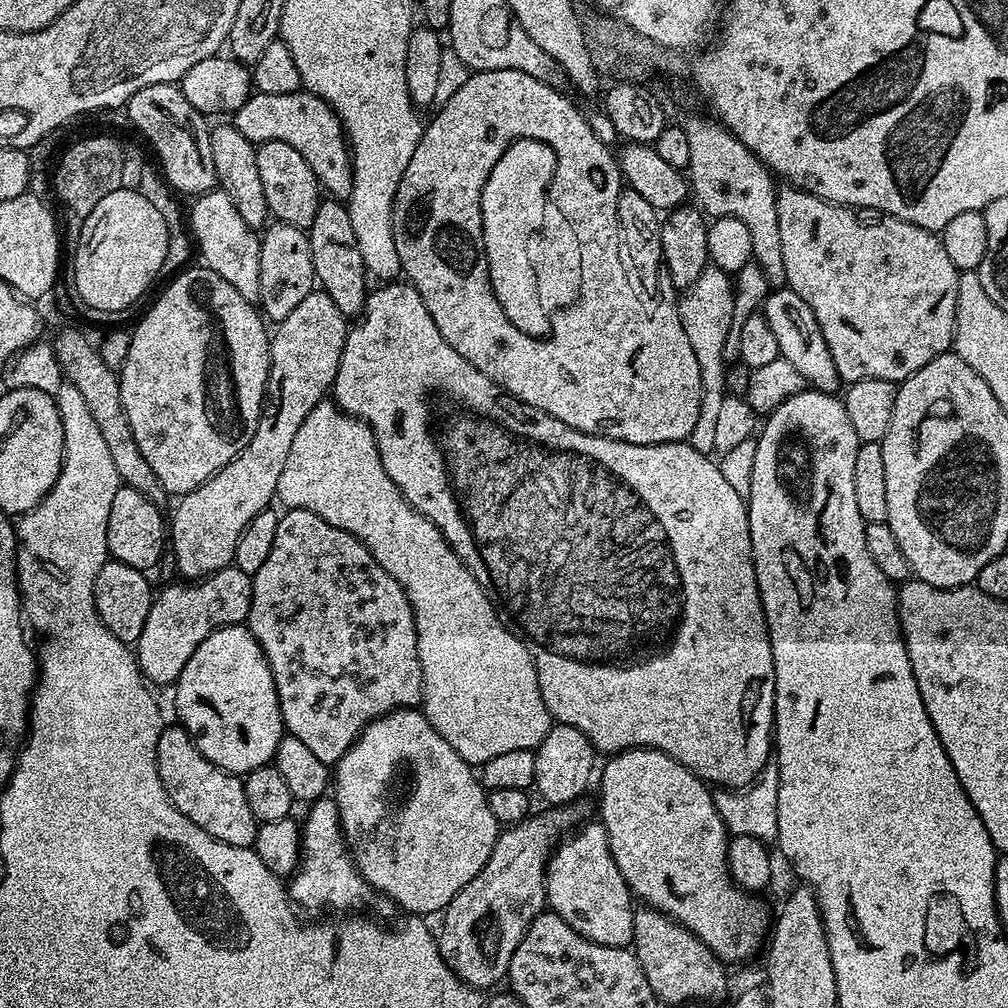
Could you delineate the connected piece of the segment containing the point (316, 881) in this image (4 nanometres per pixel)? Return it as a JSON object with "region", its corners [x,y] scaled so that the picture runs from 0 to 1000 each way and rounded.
{"region":[[[318,792],[309,795],[306,811],[300,813],[300,848],[298,860],[288,873],[288,889],[299,902],[334,901],[334,906],[345,907],[348,901],[357,901],[365,893],[367,882],[345,843],[341,825],[337,822],[337,809],[332,793]]]}

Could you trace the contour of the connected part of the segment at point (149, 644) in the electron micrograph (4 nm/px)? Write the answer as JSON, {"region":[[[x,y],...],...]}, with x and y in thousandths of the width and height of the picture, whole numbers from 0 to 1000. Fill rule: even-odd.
{"region":[[[227,562],[193,577],[178,578],[160,587],[158,584],[149,601],[149,609],[145,609],[145,621],[141,621],[141,629],[133,640],[139,670],[151,681],[174,680],[196,640],[204,637],[212,625],[242,619],[248,609],[250,572],[238,563]]]}

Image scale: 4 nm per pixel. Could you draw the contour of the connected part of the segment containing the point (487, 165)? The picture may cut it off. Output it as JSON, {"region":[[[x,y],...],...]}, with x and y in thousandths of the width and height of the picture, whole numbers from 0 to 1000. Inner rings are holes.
{"region":[[[486,69],[485,71],[469,70],[458,85],[454,85],[452,92],[436,104],[433,116],[427,118],[421,124],[421,132],[415,141],[415,149],[407,156],[407,165],[403,165],[403,173],[399,173],[399,181],[395,181],[395,192],[391,196],[391,208],[389,209],[389,223],[391,224],[391,244],[395,248],[397,257],[397,269],[403,275],[404,281],[415,288],[419,300],[423,300],[423,308],[427,308],[427,315],[431,315],[431,323],[435,323],[435,328],[466,363],[471,363],[473,367],[478,367],[482,375],[486,375],[495,385],[506,390],[510,395],[514,395],[520,401],[530,403],[550,415],[554,419],[562,419],[563,425],[568,425],[574,429],[580,429],[586,433],[604,433],[607,437],[616,437],[626,440],[673,440],[684,436],[686,428],[688,427],[689,419],[692,418],[693,404],[696,403],[696,371],[693,369],[692,358],[688,353],[688,344],[681,333],[655,333],[647,345],[639,345],[639,349],[623,349],[623,341],[615,341],[619,349],[611,349],[611,341],[607,341],[607,349],[579,349],[579,345],[574,343],[574,336],[567,324],[565,315],[558,315],[556,333],[551,339],[542,339],[539,335],[533,335],[526,331],[514,327],[506,315],[502,315],[502,308],[494,304],[494,296],[490,296],[490,288],[486,280],[486,268],[484,267],[484,257],[482,256],[482,244],[480,243],[480,225],[478,224],[478,208],[476,203],[480,201],[480,186],[482,177],[486,177],[486,169],[498,157],[500,150],[512,139],[533,139],[539,143],[544,143],[548,147],[551,143],[556,143],[556,151],[571,151],[571,143],[577,145],[589,145],[593,147],[593,136],[586,128],[582,114],[571,108],[571,103],[563,95],[559,95],[560,91],[555,87],[548,87],[546,84],[539,83],[533,77],[528,77],[526,73],[516,72],[514,69]]]}

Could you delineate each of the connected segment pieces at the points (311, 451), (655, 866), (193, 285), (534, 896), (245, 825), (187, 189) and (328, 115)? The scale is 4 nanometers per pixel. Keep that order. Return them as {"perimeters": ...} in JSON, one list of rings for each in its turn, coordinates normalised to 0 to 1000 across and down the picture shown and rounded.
{"perimeters":[[[[328,396],[318,397],[315,403],[312,403],[312,407],[308,407],[308,411],[304,411],[304,419],[300,419],[299,425],[296,426],[296,432],[292,434],[292,438],[288,441],[288,450],[284,454],[284,466],[280,466],[280,471],[276,474],[274,490],[277,499],[282,499],[283,505],[308,506],[323,518],[327,518],[327,522],[335,522],[335,526],[343,526],[343,530],[351,530],[361,539],[363,546],[367,546],[367,550],[373,555],[375,562],[379,562],[379,565],[387,568],[391,577],[395,577],[395,581],[401,583],[403,593],[409,599],[409,608],[415,629],[415,653],[419,657],[419,677],[421,678],[419,705],[427,716],[427,720],[431,720],[431,724],[435,724],[435,728],[438,728],[438,732],[442,732],[442,736],[446,736],[446,740],[450,740],[450,744],[454,744],[454,748],[463,758],[478,760],[486,752],[494,752],[494,748],[502,748],[506,744],[522,744],[523,742],[531,744],[535,741],[539,733],[542,732],[543,726],[550,719],[550,715],[548,709],[542,704],[542,696],[538,696],[538,688],[534,685],[534,669],[523,641],[505,625],[491,598],[478,580],[472,576],[470,569],[466,569],[466,565],[457,558],[454,550],[450,550],[450,546],[442,538],[442,534],[435,526],[435,522],[431,522],[431,518],[427,518],[419,509],[411,506],[411,502],[407,502],[407,498],[397,489],[395,482],[387,474],[387,470],[383,470],[377,457],[371,431],[360,417],[345,412]]],[[[624,742],[600,754],[599,767],[593,770],[593,813],[603,825],[605,847],[609,847],[609,855],[613,855],[628,890],[673,914],[723,957],[744,951],[763,928],[764,905],[762,909],[753,888],[738,884],[726,873],[721,855],[724,826],[710,803],[707,783],[681,760],[648,742]]],[[[204,264],[190,265],[184,265],[172,277],[176,278],[152,300],[151,307],[140,315],[139,322],[130,326],[129,351],[125,353],[125,359],[117,370],[121,403],[125,407],[125,415],[129,415],[129,427],[133,427],[133,438],[137,438],[137,446],[141,446],[141,454],[149,458],[149,466],[157,470],[157,478],[161,478],[166,488],[175,494],[200,482],[200,478],[204,478],[213,468],[220,466],[220,462],[224,462],[246,441],[248,435],[252,435],[254,430],[258,409],[262,405],[262,394],[266,388],[268,329],[267,326],[262,326],[263,314],[259,313],[251,299],[240,296],[240,292],[236,292],[236,288],[232,288],[232,284],[224,280],[224,276],[216,276],[216,272],[212,272]]],[[[568,796],[544,800],[540,802],[541,806],[533,805],[518,816],[501,820],[492,831],[490,843],[486,843],[486,851],[482,853],[482,859],[478,859],[476,866],[462,879],[458,879],[458,883],[454,883],[454,887],[440,902],[438,906],[440,918],[438,919],[437,925],[435,924],[437,945],[443,954],[444,961],[451,968],[456,969],[458,975],[473,982],[481,982],[480,980],[488,982],[495,977],[492,976],[495,972],[497,975],[503,969],[506,950],[510,950],[510,942],[514,942],[514,935],[518,935],[530,911],[534,911],[542,904],[544,884],[540,871],[544,864],[544,850],[557,836],[561,827],[566,826],[572,819],[580,816],[581,811],[573,799],[575,798]]],[[[165,720],[157,732],[155,759],[157,772],[161,772],[161,780],[181,808],[192,815],[192,819],[200,819],[204,827],[216,831],[216,835],[224,835],[228,839],[251,840],[254,836],[256,814],[248,808],[248,799],[244,797],[242,775],[237,769],[221,766],[212,760],[194,743],[194,738],[181,720]]],[[[178,82],[141,85],[127,99],[126,111],[128,121],[151,142],[159,158],[162,178],[176,191],[184,190],[188,196],[193,196],[215,186],[212,153],[208,153],[207,120],[186,100]]],[[[299,89],[288,93],[264,93],[251,90],[243,103],[232,112],[232,122],[234,128],[244,133],[252,144],[271,139],[292,145],[292,149],[296,149],[296,153],[308,161],[308,169],[312,169],[318,188],[328,197],[341,200],[348,193],[351,185],[349,152],[341,124],[333,110],[311,91]]]]}

